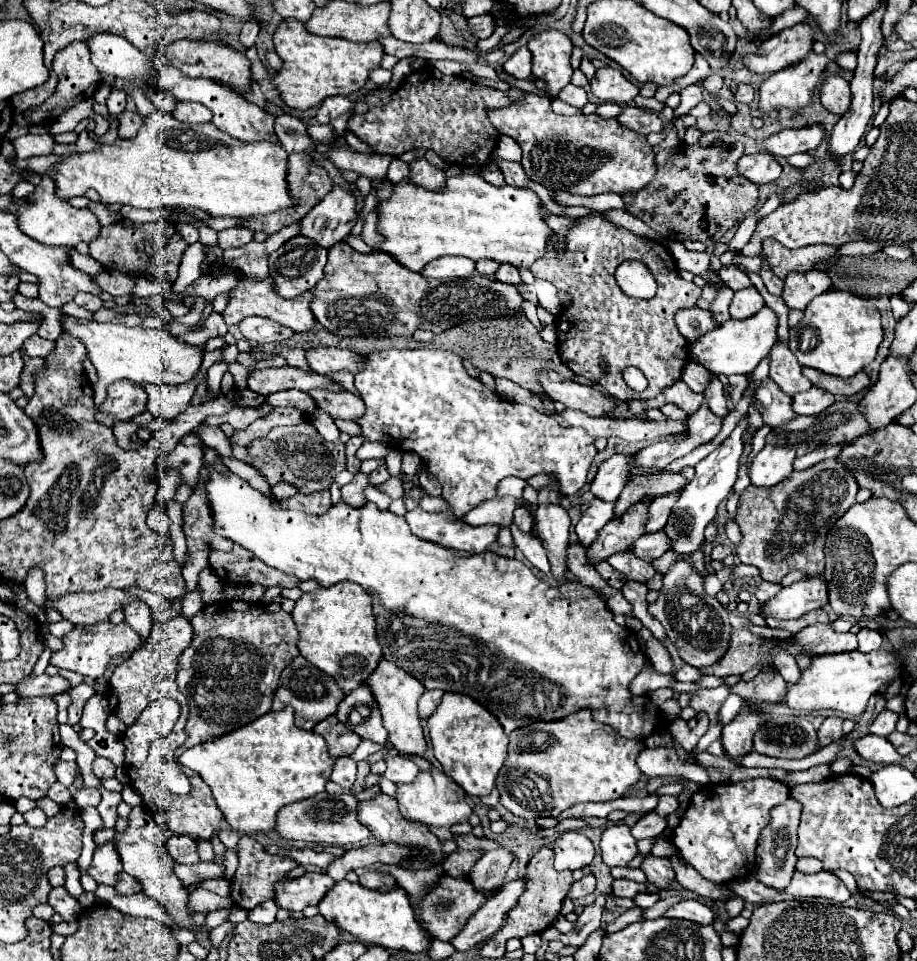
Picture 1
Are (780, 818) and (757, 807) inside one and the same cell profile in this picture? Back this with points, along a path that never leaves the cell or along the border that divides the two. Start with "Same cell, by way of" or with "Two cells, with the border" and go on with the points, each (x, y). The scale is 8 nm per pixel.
Two cells, with the border (754, 875), (757, 861), (757, 842), (759, 841), (761, 830), (764, 830), (765, 826), (769, 824), (771, 810), (775, 806), (782, 804), (790, 795)

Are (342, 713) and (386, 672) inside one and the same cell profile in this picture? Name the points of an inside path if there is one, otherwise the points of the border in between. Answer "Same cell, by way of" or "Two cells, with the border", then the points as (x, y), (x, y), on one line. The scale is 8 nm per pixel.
Two cells, with the border (363, 684), (372, 690), (373, 696), (376, 698), (383, 726), (387, 730), (388, 742)

